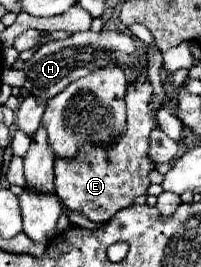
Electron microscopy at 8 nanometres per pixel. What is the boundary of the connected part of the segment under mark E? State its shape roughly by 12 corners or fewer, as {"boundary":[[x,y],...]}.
{"boundary":[[128,85],[128,131],[54,165],[56,195],[104,223],[144,195],[156,111]]}

